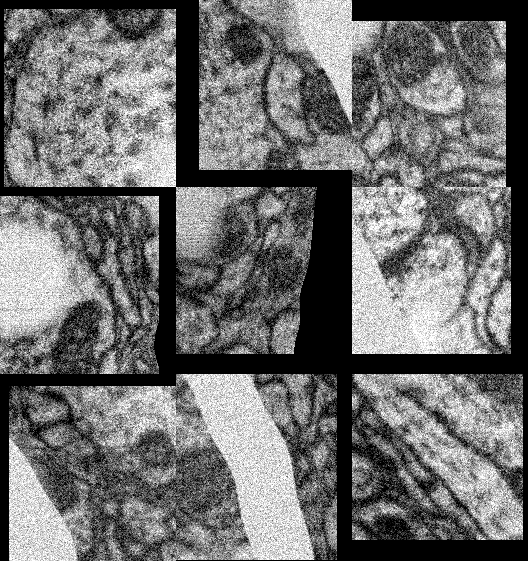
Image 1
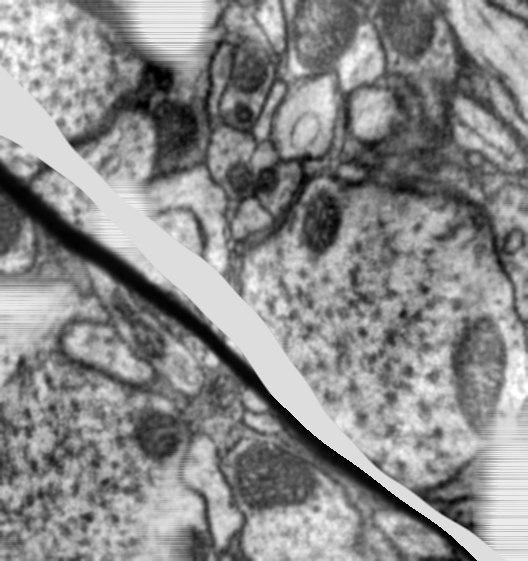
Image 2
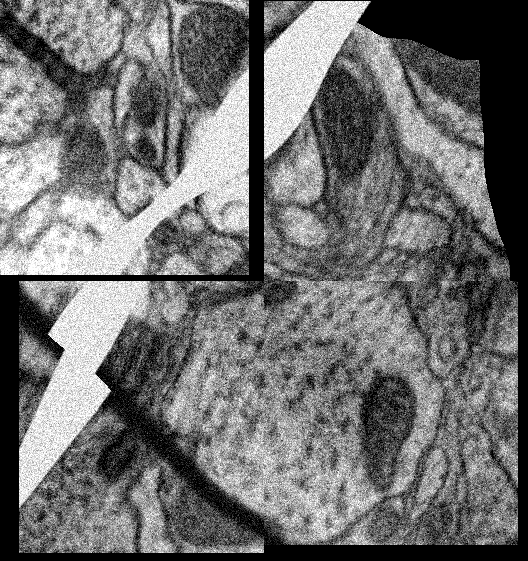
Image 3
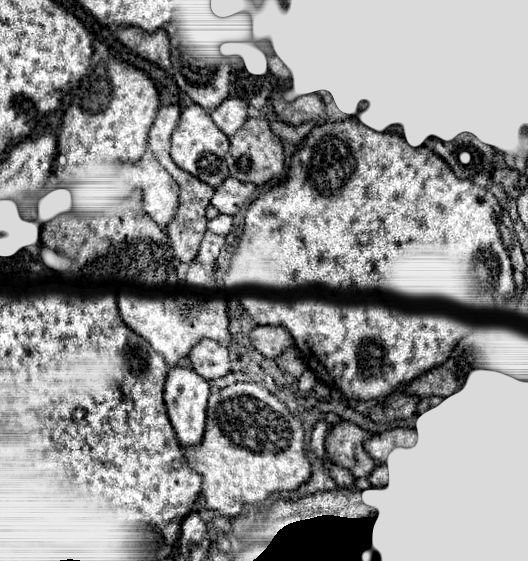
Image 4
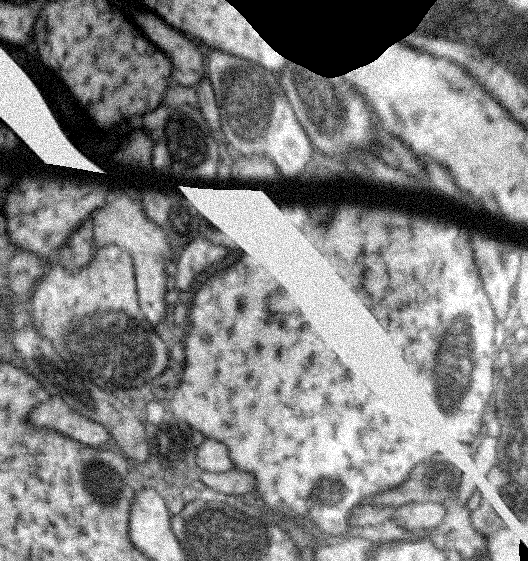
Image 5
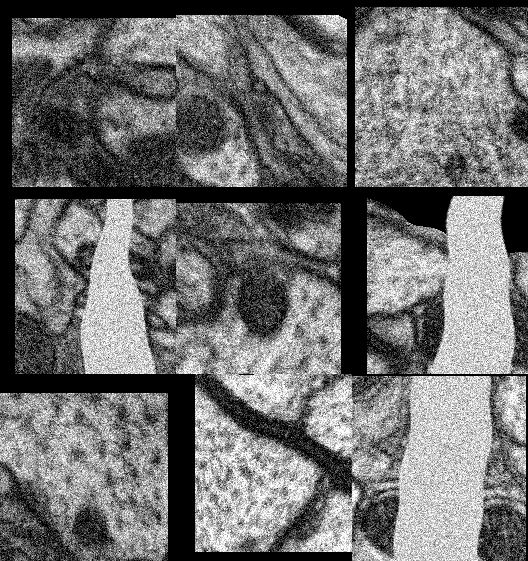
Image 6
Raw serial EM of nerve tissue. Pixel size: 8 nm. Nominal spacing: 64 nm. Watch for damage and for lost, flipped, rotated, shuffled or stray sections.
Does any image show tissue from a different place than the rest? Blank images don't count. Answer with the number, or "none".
none

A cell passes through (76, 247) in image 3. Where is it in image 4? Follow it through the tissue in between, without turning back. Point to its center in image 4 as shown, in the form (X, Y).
(120, 268)

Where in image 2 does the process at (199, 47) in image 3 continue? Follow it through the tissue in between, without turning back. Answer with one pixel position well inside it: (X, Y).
(327, 33)

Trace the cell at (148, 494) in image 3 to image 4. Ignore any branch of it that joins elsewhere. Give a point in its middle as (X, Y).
(186, 394)

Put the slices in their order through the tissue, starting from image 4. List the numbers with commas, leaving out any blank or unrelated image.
4, 6, 1, 5, 2, 3

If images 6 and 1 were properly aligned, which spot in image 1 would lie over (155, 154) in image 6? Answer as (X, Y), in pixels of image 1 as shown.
(194, 465)

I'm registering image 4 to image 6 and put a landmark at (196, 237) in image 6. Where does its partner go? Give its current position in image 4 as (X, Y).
(283, 123)

